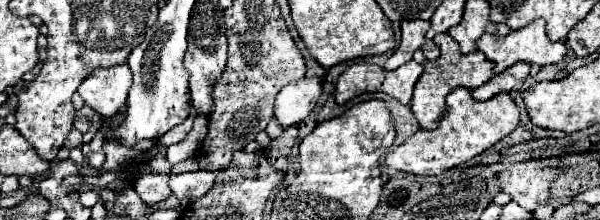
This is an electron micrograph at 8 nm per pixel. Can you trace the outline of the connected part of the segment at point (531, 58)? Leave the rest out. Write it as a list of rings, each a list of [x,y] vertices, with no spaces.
[[[534,20],[530,26],[522,28],[522,30],[512,30],[508,36],[494,36],[494,34],[484,34],[478,40],[478,50],[486,54],[486,58],[490,58],[494,62],[494,72],[504,72],[506,68],[510,68],[516,62],[528,62],[528,64],[536,64],[536,66],[548,66],[548,64],[558,64],[560,60],[564,60],[566,56],[566,44],[564,42],[552,42],[546,36],[546,22],[542,20]]]

